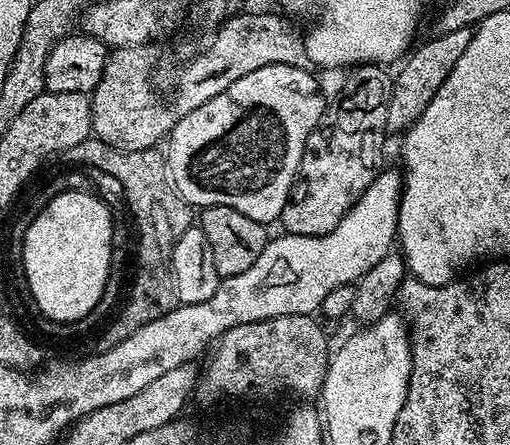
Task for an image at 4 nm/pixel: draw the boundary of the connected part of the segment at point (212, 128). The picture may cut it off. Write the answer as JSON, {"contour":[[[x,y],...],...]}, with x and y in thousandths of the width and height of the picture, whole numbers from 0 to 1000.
{"contour":[[[555,144],[494,157],[494,166],[478,166],[478,175],[455,184],[455,193],[424,211],[424,220],[388,243],[373,243],[367,261],[351,265],[349,281],[331,290],[322,348],[349,434],[367,458],[390,470],[455,463],[455,472],[471,472],[471,481],[486,481],[486,490],[524,508],[551,488],[557,463],[569,452],[576,407],[588,393],[584,375],[596,328],[643,240],[608,166],[602,155]]]}

